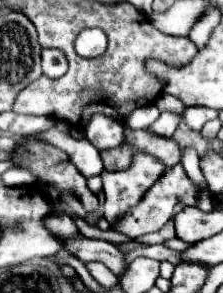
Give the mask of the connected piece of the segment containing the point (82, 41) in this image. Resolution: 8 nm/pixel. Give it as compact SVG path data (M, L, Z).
M83 29L81 35L75 39L75 51L83 57L97 57L105 51L107 37L99 29Z

